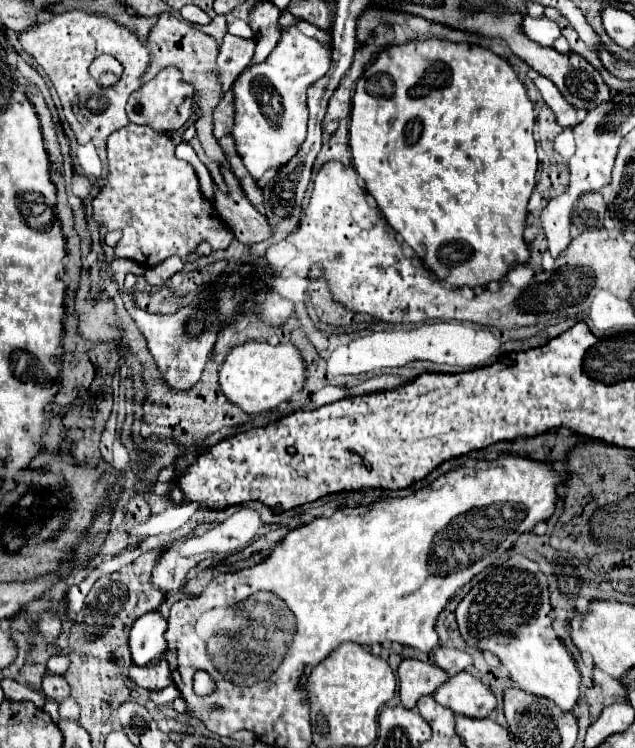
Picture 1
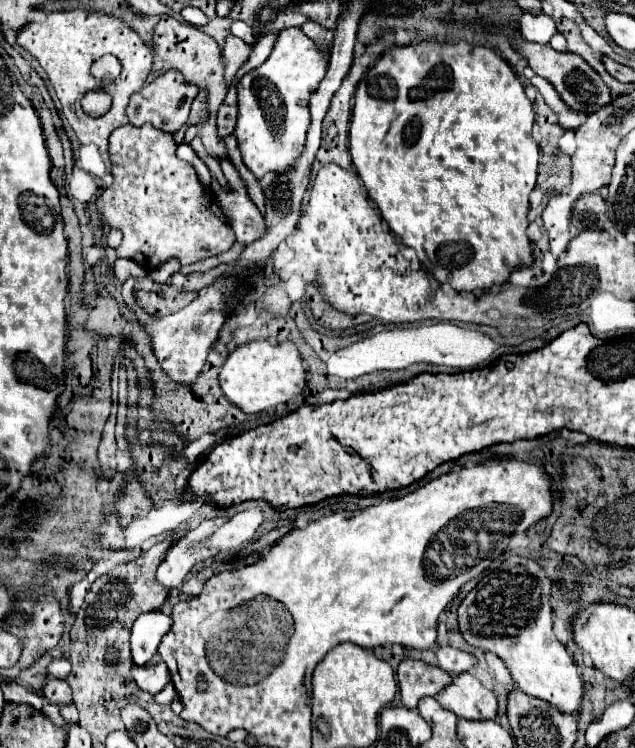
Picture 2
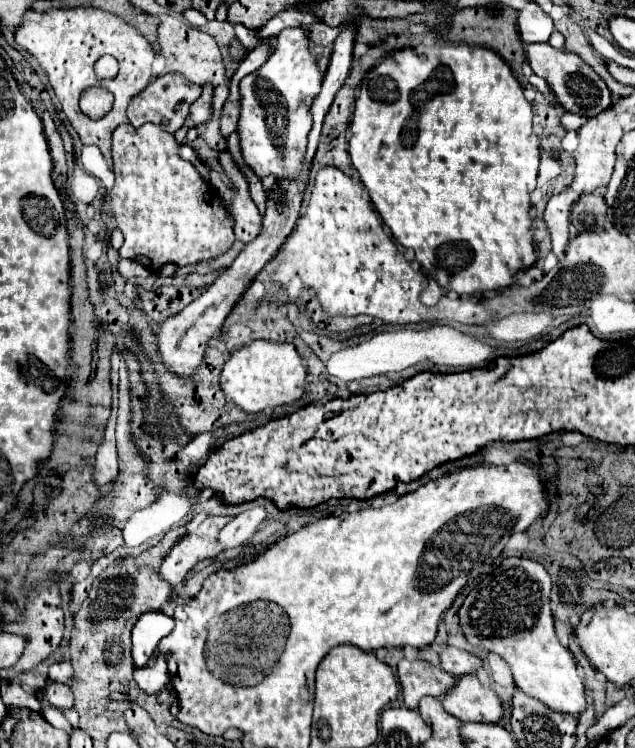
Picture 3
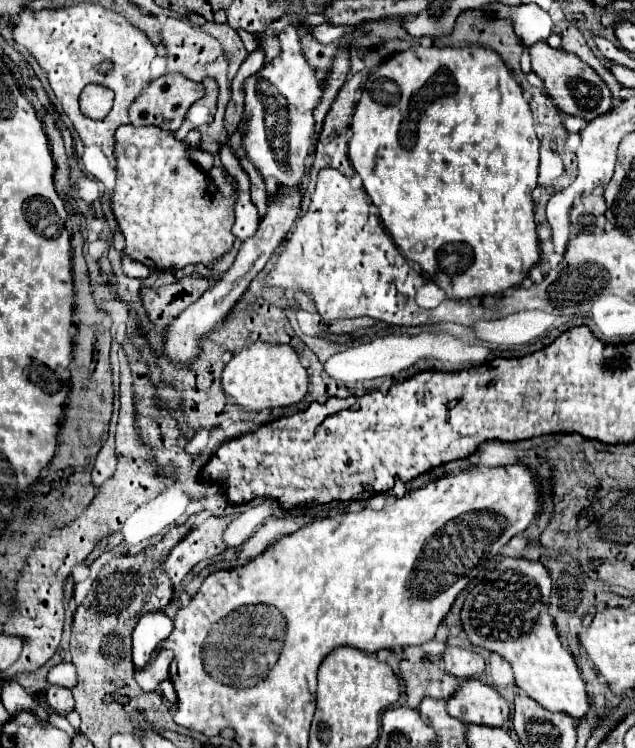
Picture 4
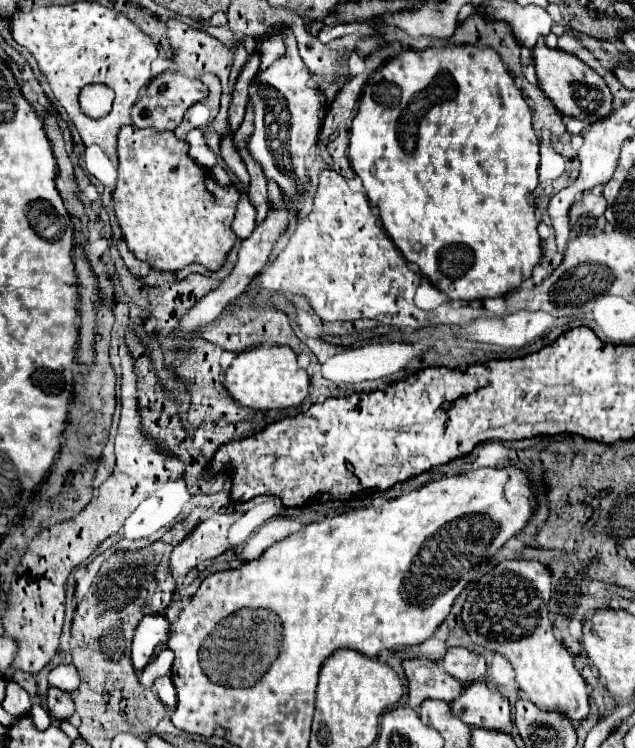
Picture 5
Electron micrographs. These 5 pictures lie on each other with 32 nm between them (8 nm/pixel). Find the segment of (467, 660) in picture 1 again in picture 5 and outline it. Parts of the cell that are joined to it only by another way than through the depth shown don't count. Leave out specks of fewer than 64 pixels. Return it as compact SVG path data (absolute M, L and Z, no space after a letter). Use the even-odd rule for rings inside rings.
M450 648L442 660L442 668L460 680L464 686L486 678L486 660L482 654L474 654L466 648Z

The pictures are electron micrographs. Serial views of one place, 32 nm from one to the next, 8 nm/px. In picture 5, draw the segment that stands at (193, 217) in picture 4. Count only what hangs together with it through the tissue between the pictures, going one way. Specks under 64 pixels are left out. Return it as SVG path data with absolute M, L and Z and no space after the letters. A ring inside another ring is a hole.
M124 126L118 134L118 182L112 192L114 212L122 228L124 240L134 252L134 256L154 270L178 272L188 264L202 264L210 272L216 272L224 266L228 252L236 242L232 232L232 220L236 214L236 204L240 200L240 190L230 184L228 188L220 186L216 178L200 166L188 154L188 142L178 140L174 132L156 132L154 128L136 128Z

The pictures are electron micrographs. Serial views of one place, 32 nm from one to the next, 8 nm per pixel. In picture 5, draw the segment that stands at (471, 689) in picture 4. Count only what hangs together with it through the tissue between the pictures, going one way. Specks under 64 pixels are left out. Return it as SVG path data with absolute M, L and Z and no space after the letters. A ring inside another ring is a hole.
M482 682L464 686L462 694L450 704L452 712L472 728L486 728L498 732L512 732L508 698L496 690L490 690Z

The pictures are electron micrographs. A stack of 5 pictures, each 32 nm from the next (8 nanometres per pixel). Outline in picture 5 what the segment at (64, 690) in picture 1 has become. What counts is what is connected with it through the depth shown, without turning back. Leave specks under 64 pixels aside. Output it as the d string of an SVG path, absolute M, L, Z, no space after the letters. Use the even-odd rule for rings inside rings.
M50 688L46 702L48 702L46 708L48 708L50 716L56 720L68 720L74 714L74 704L72 704L70 694L66 694L58 688Z

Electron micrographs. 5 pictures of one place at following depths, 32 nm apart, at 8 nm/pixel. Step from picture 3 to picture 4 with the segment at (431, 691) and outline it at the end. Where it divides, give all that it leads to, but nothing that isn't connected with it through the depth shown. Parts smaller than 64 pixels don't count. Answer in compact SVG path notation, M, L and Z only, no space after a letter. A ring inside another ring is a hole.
M418 660L418 662L400 662L400 672L406 682L406 702L410 708L418 708L420 700L426 696L448 700L456 694L460 682L444 672L440 666L436 666L430 660Z

